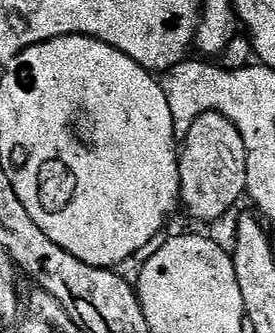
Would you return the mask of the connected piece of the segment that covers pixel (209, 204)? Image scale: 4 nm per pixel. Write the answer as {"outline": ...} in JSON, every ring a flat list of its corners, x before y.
{"outline":[[208,112,196,118,187,133,182,136,182,147,178,152,180,173,180,197,182,208,196,220,220,220,236,203,245,199,247,190,246,174,247,150,242,134,226,117,217,112]]}

